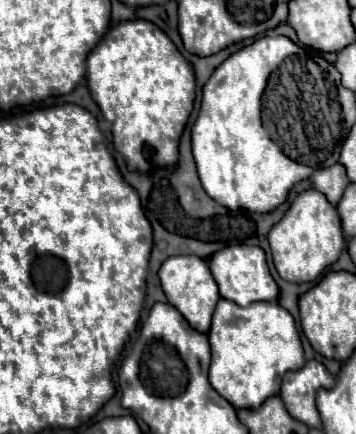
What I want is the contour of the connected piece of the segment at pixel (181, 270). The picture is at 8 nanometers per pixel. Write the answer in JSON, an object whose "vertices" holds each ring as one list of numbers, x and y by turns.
{"vertices":[[170,256,162,262,158,276,168,302,182,312,192,328,196,328,198,332,208,332,220,294,216,280,212,280,212,272,208,272,206,260,200,260,200,256]]}

